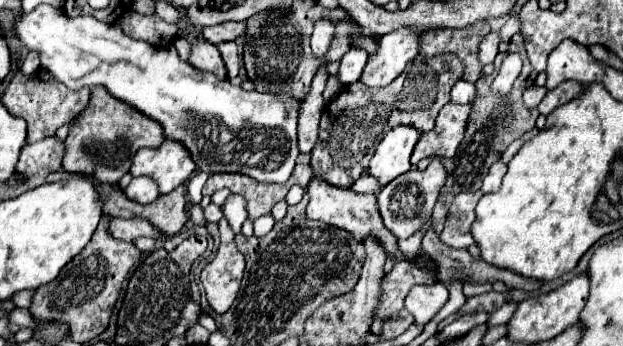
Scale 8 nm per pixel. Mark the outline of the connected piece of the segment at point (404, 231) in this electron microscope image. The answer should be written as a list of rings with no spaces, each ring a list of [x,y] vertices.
[[[433,160],[427,170],[409,170],[401,176],[397,176],[397,180],[393,180],[393,184],[387,184],[379,194],[379,212],[381,218],[385,222],[385,226],[397,236],[397,238],[409,238],[411,234],[415,234],[429,218],[435,206],[435,200],[439,196],[439,190],[445,182],[445,170],[443,164],[439,160]]]

